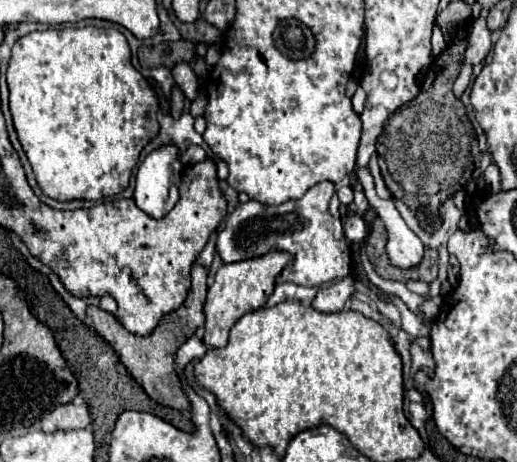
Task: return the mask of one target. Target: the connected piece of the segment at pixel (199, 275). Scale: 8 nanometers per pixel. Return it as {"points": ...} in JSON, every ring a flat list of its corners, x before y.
{"points":[[196,263,192,265,192,287,190,287,190,293,184,301,184,305,168,315,162,317,162,321,158,323,158,327,146,335,146,337,138,337,130,331,126,331,122,327,122,323,108,311,102,311,100,307,96,305,88,305,88,317,92,319,92,325,96,329,96,333,100,333,100,337,104,337,112,347,114,351,118,353,120,361,126,365,126,369,130,371,130,375,144,387,144,391,148,393,150,399,154,399,156,403,160,405,166,405,166,407,172,407,172,409,188,409,188,399,182,391,182,385,180,385,180,379,176,375,176,369,174,369,174,353,178,351,178,347,190,339,198,327,204,325,204,313,202,313,202,305,206,301,206,269]]}

